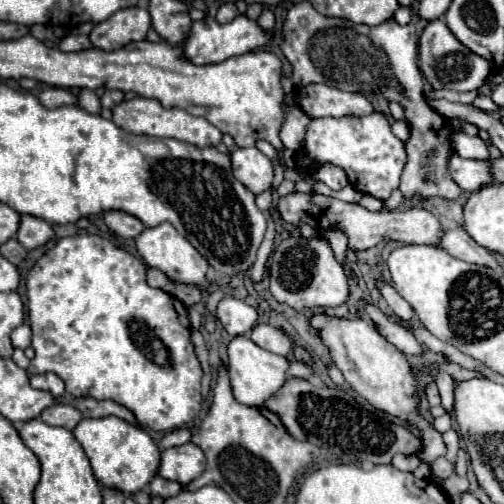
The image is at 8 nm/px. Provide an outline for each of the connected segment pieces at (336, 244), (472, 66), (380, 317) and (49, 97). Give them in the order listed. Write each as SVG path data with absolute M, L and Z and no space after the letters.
M329 228L323 232L323 236L329 240L333 252L335 252L335 258L339 262L345 262L345 252L347 252L347 236L343 234L343 230L339 228Z
M433 20L423 30L419 38L419 68L423 70L431 88L449 88L457 92L477 90L491 72L491 64L485 58L479 58L479 54L471 54L471 50L467 50L467 46L463 46L451 34L451 30L447 30L443 20Z
M367 306L367 314L371 316L371 320L377 324L379 332L391 342L395 344L403 354L407 354L407 350L411 350L411 356L421 356L423 346L415 340L413 332L397 322L387 320L387 316L377 308L377 306Z
M47 86L39 92L39 100L47 108L59 108L59 106L65 106L65 104L75 104L75 96L69 90L51 88L51 86Z

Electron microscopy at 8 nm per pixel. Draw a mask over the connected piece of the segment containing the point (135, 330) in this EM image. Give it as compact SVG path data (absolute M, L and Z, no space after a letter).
M79 234L79 236L63 238L47 254L43 254L43 258L31 268L29 278L27 278L27 298L29 298L29 322L31 322L32 330L31 346L35 348L35 358L31 360L31 364L27 368L29 374L55 372L65 382L65 388L73 398L91 396L91 398L99 398L99 400L113 400L113 402L129 408L137 416L137 420L143 428L167 432L167 430L181 428L181 426L195 420L195 416L201 410L203 370L201 370L201 364L199 364L199 360L193 352L191 340L189 340L191 326L189 326L189 320L187 320L187 310L175 296L167 294L165 290L147 286L147 282L145 282L145 264L139 258L131 256L123 248L113 246L107 238L101 238L101 236Z

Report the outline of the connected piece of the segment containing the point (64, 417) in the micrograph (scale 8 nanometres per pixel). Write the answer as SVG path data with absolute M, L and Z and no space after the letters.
M55 404L47 410L43 410L43 414L41 414L43 422L47 422L51 426L61 426L67 430L73 430L81 422L81 418L83 418L81 412L69 404Z

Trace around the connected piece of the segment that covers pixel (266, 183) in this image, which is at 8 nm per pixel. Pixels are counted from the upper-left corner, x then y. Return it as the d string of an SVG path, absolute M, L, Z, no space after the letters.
M235 148L231 152L231 164L235 178L253 194L261 194L271 188L273 162L257 148Z

